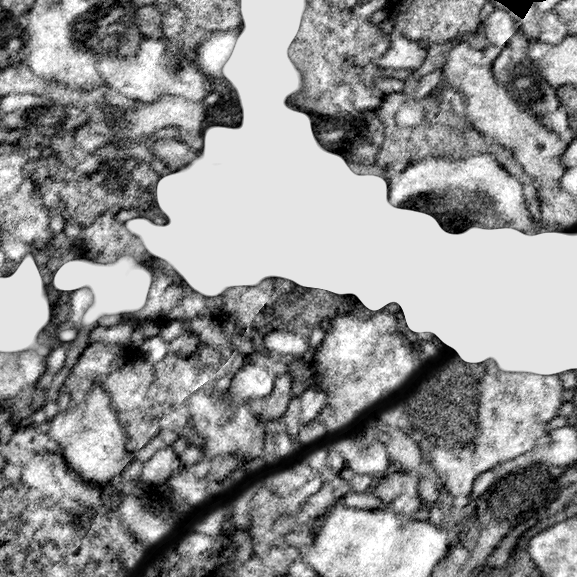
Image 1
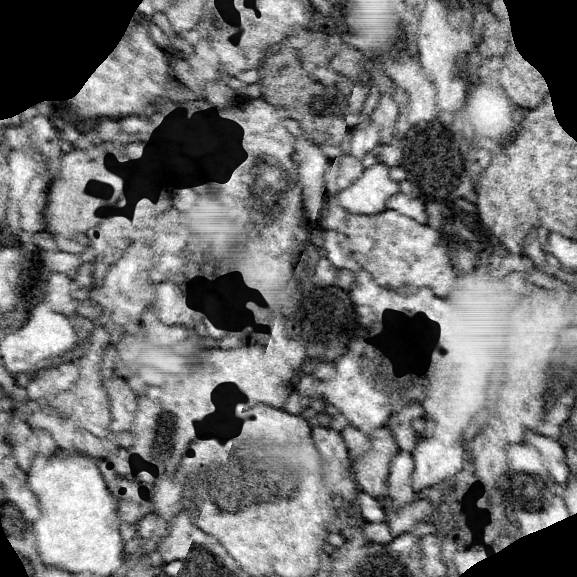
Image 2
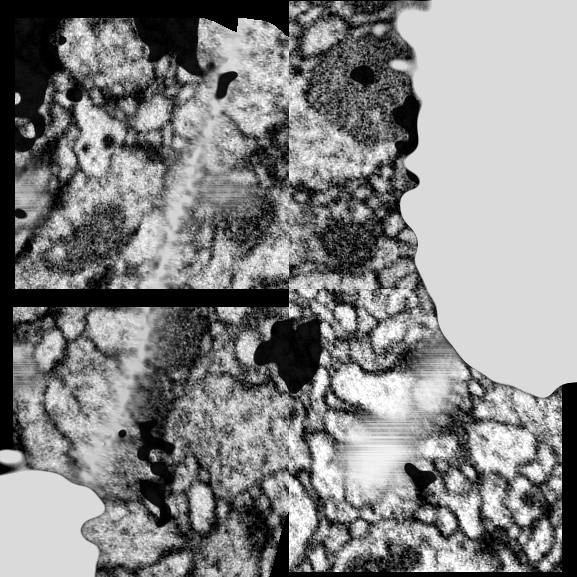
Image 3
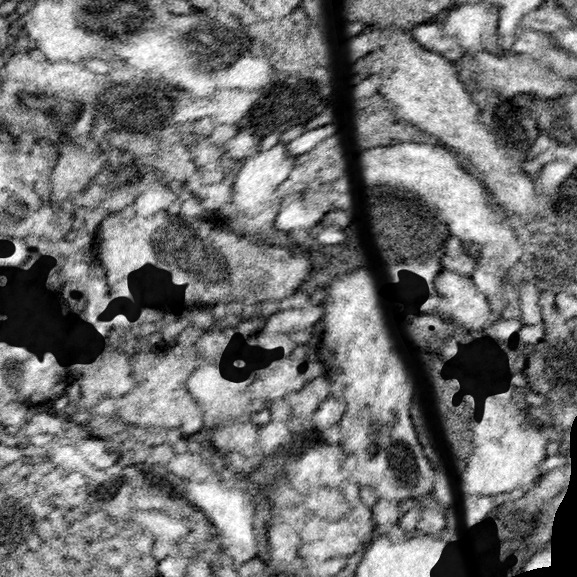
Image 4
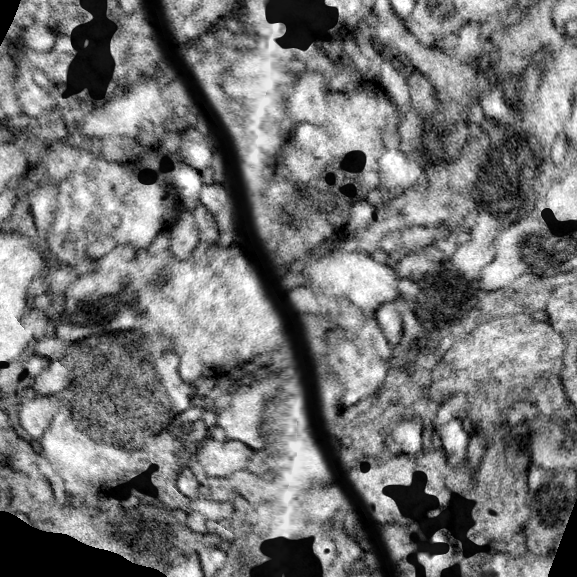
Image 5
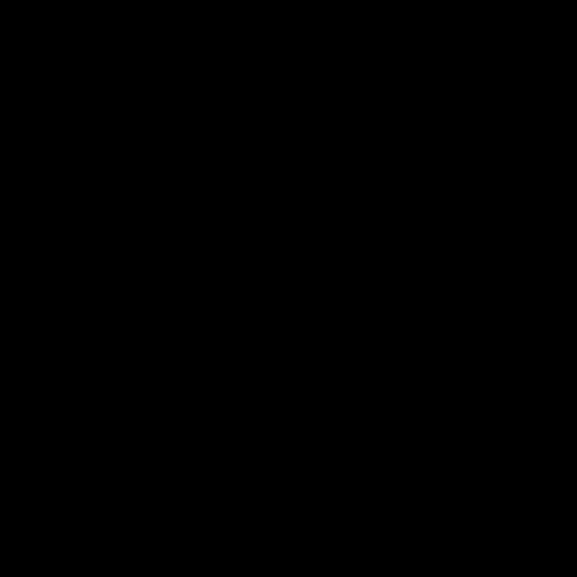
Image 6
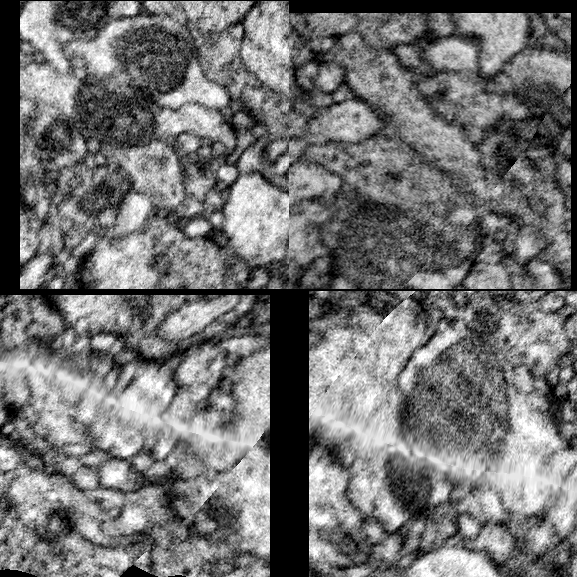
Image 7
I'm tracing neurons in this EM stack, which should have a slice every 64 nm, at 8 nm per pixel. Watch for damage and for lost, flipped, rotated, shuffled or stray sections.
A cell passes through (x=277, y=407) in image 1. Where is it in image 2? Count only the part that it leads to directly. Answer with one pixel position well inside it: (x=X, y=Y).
(x=150, y=321)

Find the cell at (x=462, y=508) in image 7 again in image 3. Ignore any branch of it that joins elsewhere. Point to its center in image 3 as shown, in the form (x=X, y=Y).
(x=328, y=30)

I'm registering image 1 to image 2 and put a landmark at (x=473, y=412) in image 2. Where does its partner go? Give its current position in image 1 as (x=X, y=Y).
(x=521, y=198)

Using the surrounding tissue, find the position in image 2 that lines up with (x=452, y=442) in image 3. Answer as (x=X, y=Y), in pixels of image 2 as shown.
(x=106, y=314)

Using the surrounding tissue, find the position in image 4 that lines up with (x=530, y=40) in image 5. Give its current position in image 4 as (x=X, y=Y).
(x=17, y=113)

